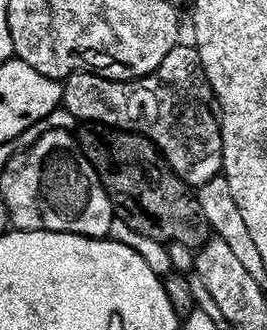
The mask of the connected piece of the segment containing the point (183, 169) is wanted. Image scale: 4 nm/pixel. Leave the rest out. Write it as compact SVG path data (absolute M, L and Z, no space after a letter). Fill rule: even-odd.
M179 44L154 74L137 82L112 82L94 74L72 74L63 82L63 106L69 109L71 117L78 118L78 123L111 126L115 130L127 130L149 139L161 151L169 169L175 171L190 188L205 186L225 169L221 124L211 101L209 81L205 78L196 45Z

